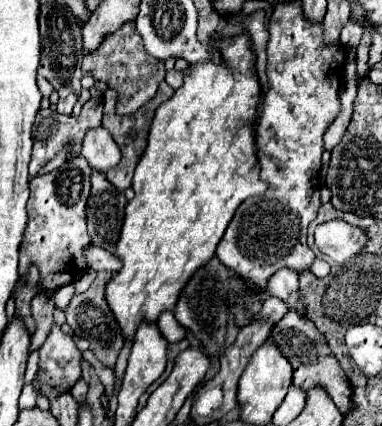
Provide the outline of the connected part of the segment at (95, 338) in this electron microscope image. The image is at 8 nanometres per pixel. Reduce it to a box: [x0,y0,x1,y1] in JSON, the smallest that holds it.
[65,272,123,368]

